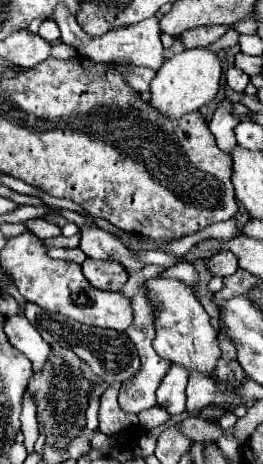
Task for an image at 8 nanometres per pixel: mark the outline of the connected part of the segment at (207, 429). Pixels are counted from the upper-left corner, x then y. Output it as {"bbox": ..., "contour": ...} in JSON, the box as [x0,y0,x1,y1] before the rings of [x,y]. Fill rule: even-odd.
{"bbox":[178,416,222,442],"contour":[[[188,416],[180,422],[178,430],[188,436],[190,440],[194,442],[200,442],[200,440],[218,440],[222,436],[222,430],[218,426],[218,422],[212,422],[212,420],[204,420],[204,418],[198,418],[198,416]]]}

